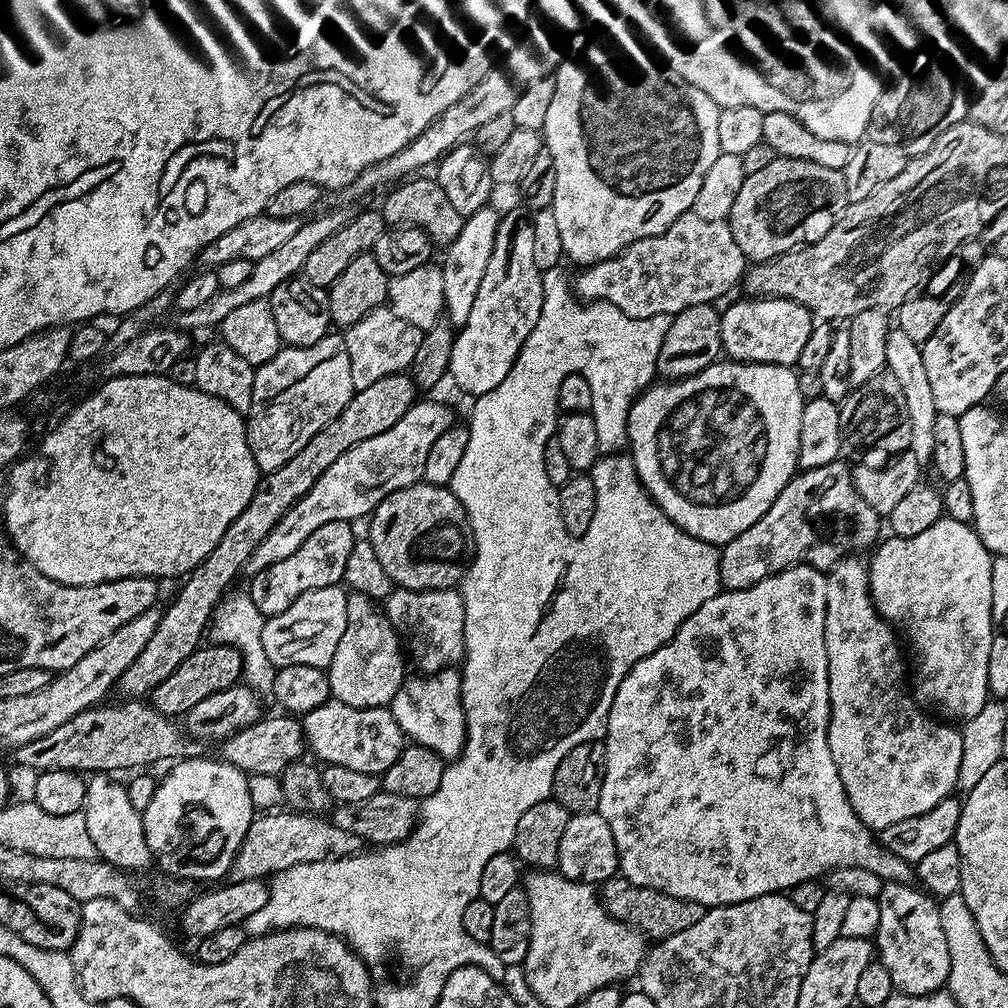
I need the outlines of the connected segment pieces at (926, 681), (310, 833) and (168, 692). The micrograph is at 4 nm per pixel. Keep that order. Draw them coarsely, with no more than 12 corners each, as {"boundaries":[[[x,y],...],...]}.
{"boundaries":[[[947,518],[871,553],[879,616],[945,721],[990,700],[993,553]],[[257,815],[231,879],[264,880],[365,847],[331,818]],[[205,643],[150,693],[164,716],[242,680],[229,644]]]}

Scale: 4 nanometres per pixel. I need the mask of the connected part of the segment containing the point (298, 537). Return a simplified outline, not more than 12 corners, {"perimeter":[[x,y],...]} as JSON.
{"perimeter":[[420,398],[350,446],[250,554],[290,558],[318,526],[357,522],[421,483],[454,417]]}

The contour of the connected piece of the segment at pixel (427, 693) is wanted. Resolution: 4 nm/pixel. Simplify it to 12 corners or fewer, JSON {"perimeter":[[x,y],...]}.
{"perimeter":[[461,673],[405,679],[390,705],[409,741],[464,749]]}

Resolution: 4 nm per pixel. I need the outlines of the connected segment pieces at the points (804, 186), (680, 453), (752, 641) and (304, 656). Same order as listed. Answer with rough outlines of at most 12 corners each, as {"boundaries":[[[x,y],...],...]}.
{"boundaries":[[[777,156],[727,222],[745,261],[818,242],[850,201],[843,172]],[[717,362],[629,410],[632,465],[729,544],[798,471],[783,364]],[[825,573],[622,678],[619,871],[703,904],[912,884],[828,741]],[[340,584],[267,617],[273,669],[327,669],[346,627]]]}

